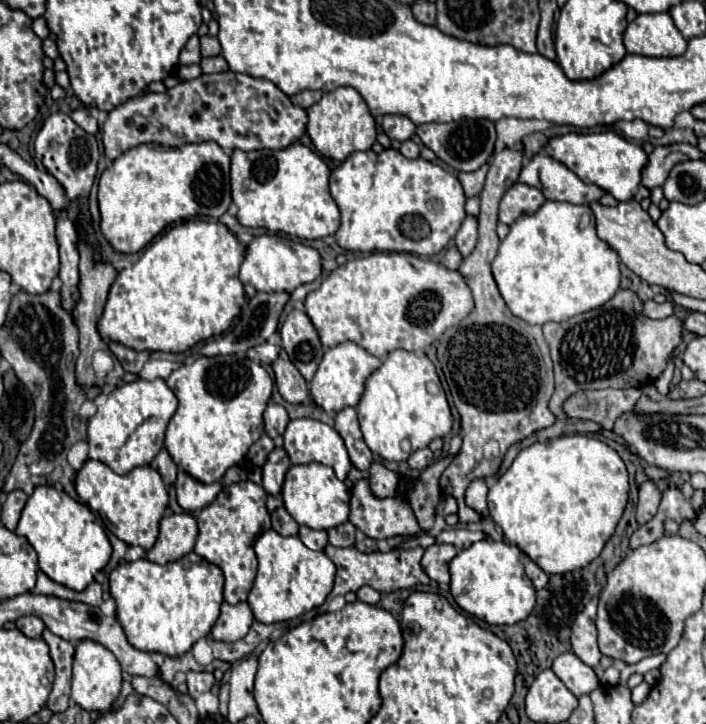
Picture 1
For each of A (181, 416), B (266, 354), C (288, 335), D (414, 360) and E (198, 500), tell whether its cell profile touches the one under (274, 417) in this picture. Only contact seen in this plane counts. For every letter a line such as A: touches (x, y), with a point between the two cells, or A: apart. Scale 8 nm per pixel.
A: touches (263, 417)
B: apart
C: apart
D: apart
E: apart

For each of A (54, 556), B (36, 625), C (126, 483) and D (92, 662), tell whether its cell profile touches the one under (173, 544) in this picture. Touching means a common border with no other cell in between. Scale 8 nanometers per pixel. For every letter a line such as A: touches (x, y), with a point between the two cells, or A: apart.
A: apart
B: apart
C: touches (158, 533)
D: apart

